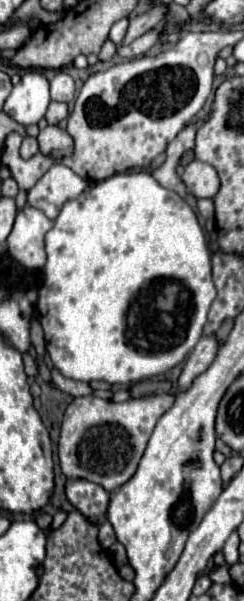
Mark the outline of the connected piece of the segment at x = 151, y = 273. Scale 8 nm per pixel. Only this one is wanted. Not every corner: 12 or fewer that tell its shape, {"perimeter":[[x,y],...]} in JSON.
{"perimeter":[[148,172],[46,234],[52,364],[132,384],[216,296],[194,210]]}

